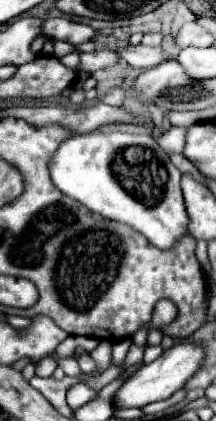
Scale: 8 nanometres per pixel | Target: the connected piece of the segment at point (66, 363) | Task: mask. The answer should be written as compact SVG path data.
M54 351L50 357L56 360L58 367L60 367L67 376L81 376L83 372L78 366L77 359L75 357L71 358L60 358L56 351Z

